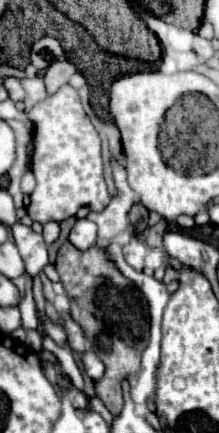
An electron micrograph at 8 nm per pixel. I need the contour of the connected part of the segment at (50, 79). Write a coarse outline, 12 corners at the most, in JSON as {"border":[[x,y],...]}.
{"border":[[53,61],[45,73],[47,93],[69,81],[75,67],[69,61]]}

